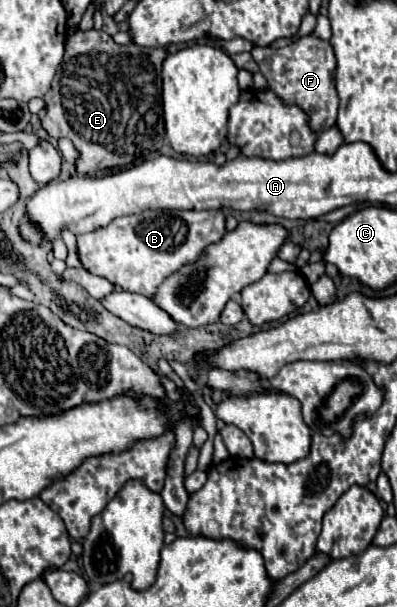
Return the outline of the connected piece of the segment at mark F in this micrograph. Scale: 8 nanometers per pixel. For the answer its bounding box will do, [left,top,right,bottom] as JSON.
[251,35,339,133]

